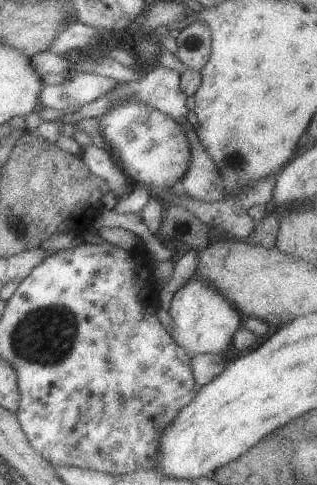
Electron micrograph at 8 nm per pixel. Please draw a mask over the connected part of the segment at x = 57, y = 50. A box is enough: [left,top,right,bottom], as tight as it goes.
[47,21,97,57]

